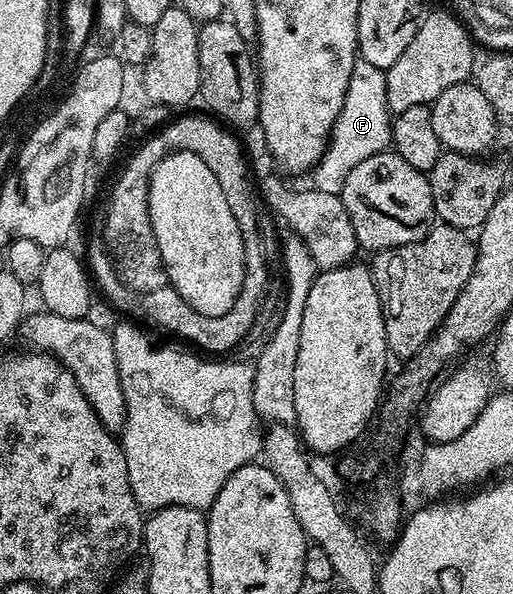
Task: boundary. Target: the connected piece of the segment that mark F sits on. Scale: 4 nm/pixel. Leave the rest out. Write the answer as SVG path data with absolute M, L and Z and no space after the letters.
M360 60L352 68L352 80L348 80L348 92L344 96L344 108L340 108L340 116L330 134L330 145L312 171L313 189L341 195L348 172L352 172L356 164L368 160L368 156L383 153L391 142L392 115L388 108L386 71L376 68L376 64Z

